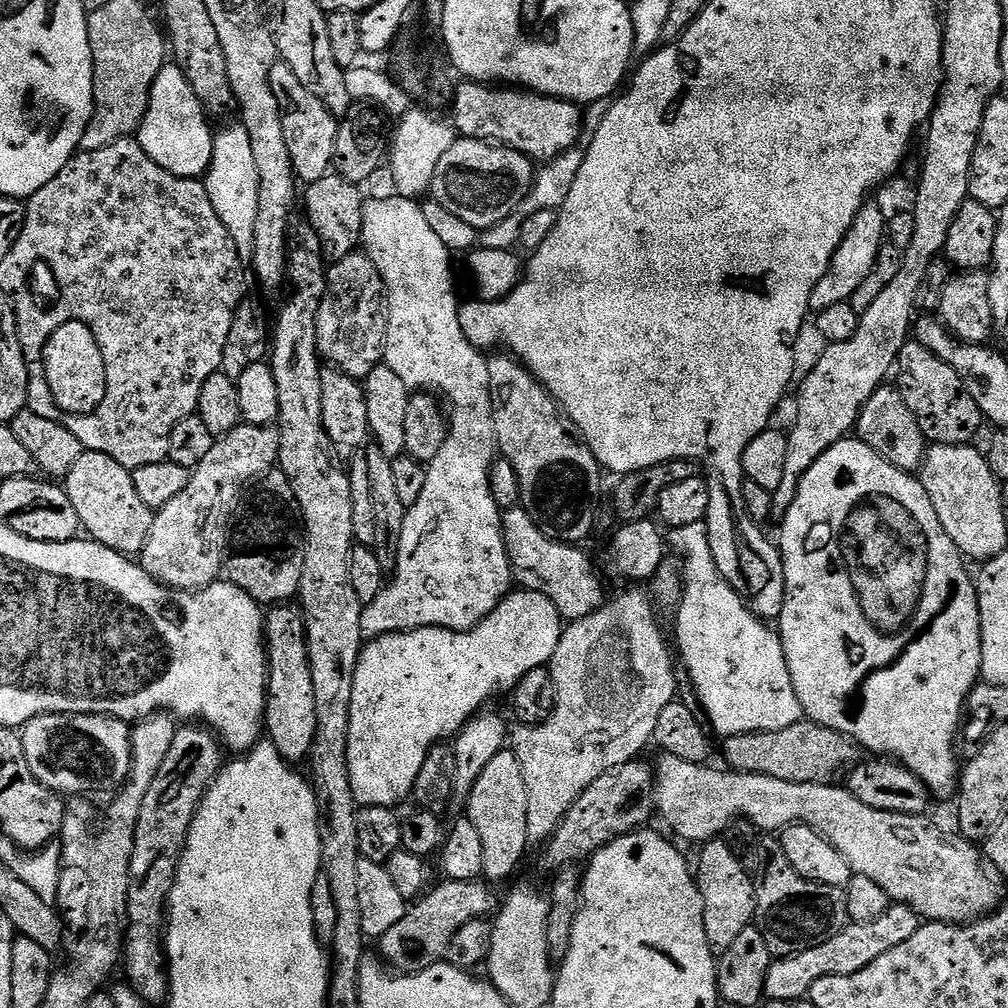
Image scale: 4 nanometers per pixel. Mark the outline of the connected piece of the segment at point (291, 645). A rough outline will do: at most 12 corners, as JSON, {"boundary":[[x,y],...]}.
{"boundary":[[267,609],[267,739],[289,764],[312,755],[318,702],[304,613]]}

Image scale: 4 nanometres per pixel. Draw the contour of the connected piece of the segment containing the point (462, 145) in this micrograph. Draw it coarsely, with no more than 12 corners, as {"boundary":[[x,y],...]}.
{"boundary":[[456,138],[430,192],[478,230],[517,215],[537,169],[518,150]]}

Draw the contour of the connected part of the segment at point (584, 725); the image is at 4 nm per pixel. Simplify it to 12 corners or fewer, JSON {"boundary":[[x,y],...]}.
{"boundary":[[644,592],[571,621],[510,736],[528,843],[653,743],[678,664]]}

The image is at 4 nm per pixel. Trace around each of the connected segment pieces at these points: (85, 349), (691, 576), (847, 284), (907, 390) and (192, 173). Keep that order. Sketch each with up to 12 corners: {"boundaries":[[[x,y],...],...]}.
{"boundaries":[[[60,324],[42,354],[65,415],[96,412],[106,370],[92,328]],[[709,523],[684,559],[674,644],[715,735],[805,714],[779,631],[722,578]],[[858,210],[818,278],[813,313],[851,301],[886,243],[886,216]],[[909,342],[895,387],[932,444],[972,444],[985,419],[954,366]],[[165,63],[138,133],[170,174],[203,177],[214,128],[184,71]]]}

